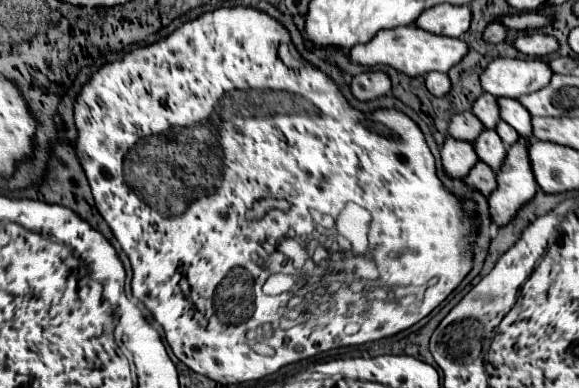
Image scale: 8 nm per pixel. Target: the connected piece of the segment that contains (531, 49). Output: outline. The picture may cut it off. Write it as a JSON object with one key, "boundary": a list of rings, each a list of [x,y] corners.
{"boundary":[[[526,33],[522,37],[518,37],[512,47],[528,57],[546,57],[550,53],[554,53],[558,49],[558,41],[550,35],[544,35],[544,33]]]}

